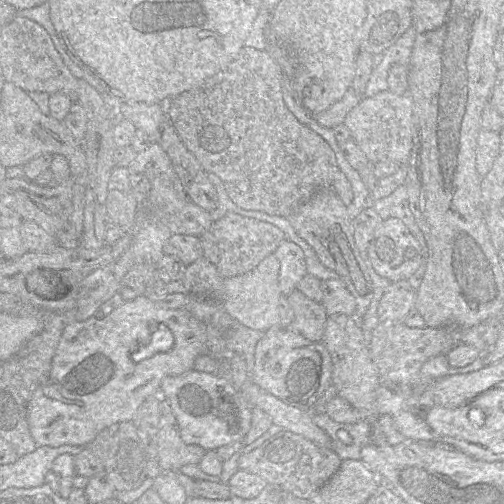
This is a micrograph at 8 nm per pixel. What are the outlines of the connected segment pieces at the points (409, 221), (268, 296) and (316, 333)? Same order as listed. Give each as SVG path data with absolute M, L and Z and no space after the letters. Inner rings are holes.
M404 185L398 186L391 194L370 203L382 220L394 217L400 219L420 244L423 261L427 260L427 243L409 208L408 193Z
M274 254L263 259L251 272L226 278L221 297L222 308L237 323L250 329L266 332L272 327L280 327L278 303L282 296L279 288L280 264Z
M298 289L287 299L294 313L290 328L312 342L322 342L328 318L323 305L310 300Z

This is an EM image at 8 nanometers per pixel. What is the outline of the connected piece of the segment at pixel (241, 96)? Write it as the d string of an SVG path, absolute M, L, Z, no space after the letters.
M243 46L235 59L221 71L196 87L168 100L165 103L165 111L168 119L188 150L195 155L202 168L207 173L214 173L222 180L230 198L238 207L248 210L263 211L270 215L289 217L317 192L332 188L334 175L340 170L337 167L334 152L329 144L313 130L301 124L286 107L282 93L283 80L284 73L282 68L266 50L258 50L253 47Z

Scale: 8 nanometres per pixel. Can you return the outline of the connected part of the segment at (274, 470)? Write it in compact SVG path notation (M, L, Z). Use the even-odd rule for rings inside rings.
M282 430L267 439L262 445L239 458L238 468L256 474L269 484L279 485L282 489L301 499L311 499L339 469L342 460L330 448L323 448L301 435Z

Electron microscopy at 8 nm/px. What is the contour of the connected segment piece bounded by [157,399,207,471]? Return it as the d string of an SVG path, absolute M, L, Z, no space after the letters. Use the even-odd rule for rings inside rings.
M161 399L157 461L163 471L178 471L189 464L198 464L207 452L198 445L186 444L181 436L170 403Z

